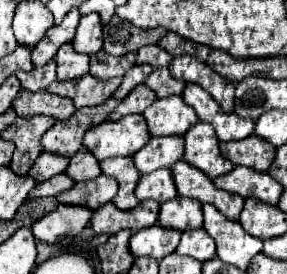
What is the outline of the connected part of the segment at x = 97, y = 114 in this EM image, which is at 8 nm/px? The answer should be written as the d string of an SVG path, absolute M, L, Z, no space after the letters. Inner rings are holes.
M108 98L100 106L92 108L82 108L76 110L68 120L58 120L44 136L42 136L42 146L48 152L60 152L62 156L72 156L82 148L82 138L86 130L92 126L104 122L114 108L120 104L116 98Z

